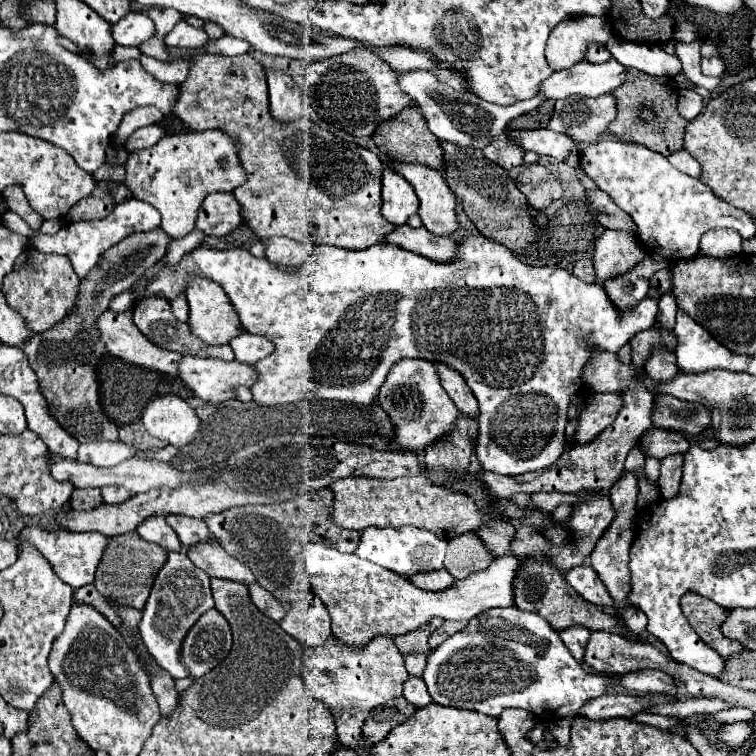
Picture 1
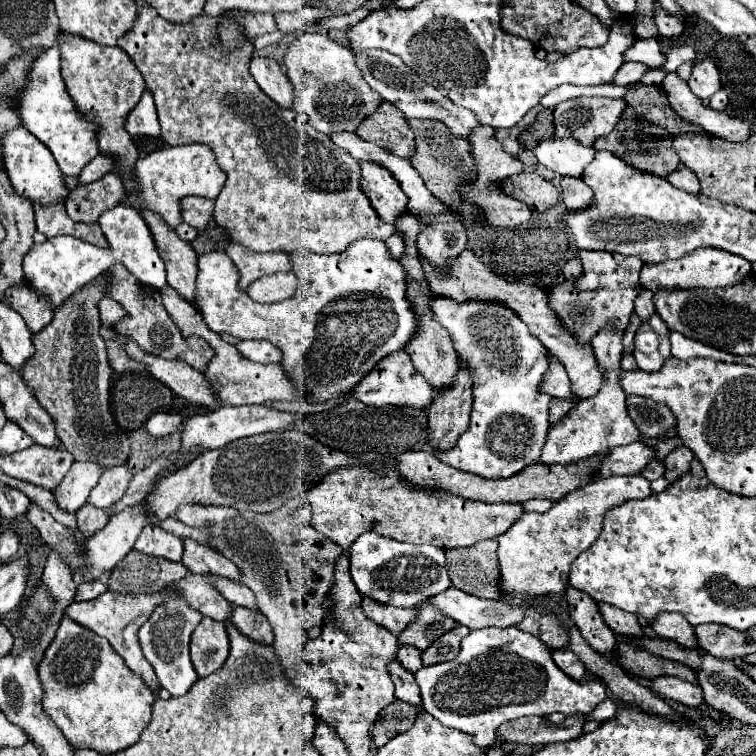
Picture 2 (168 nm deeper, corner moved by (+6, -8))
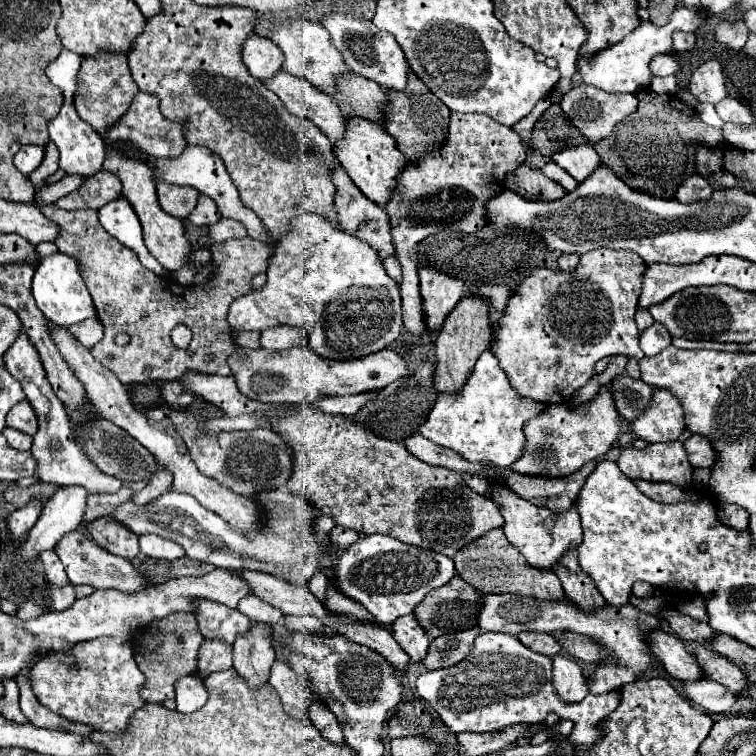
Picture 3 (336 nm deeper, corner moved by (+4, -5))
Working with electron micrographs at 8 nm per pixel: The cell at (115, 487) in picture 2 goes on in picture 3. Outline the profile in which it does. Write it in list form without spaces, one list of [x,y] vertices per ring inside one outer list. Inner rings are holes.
[[[24,331],[18,333],[16,341],[4,353],[4,367],[8,369],[8,373],[12,377],[16,377],[20,381],[20,385],[26,393],[26,399],[30,401],[30,405],[34,407],[34,411],[38,415],[38,433],[34,435],[34,443],[32,443],[32,453],[34,453],[34,459],[38,461],[36,475],[42,481],[48,481],[52,485],[84,485],[88,489],[88,493],[92,493],[92,495],[94,493],[116,493],[122,487],[122,481],[114,475],[100,471],[84,455],[80,445],[74,441],[74,433],[70,427],[66,407],[58,401],[56,393],[52,391],[52,387],[46,379],[40,355]]]

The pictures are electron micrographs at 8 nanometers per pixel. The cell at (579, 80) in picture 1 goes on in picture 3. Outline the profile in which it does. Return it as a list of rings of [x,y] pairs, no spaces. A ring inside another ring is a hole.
[[[658,55],[658,57],[652,57],[652,61],[650,61],[650,71],[652,71],[652,75],[656,75],[656,77],[664,77],[664,75],[676,73],[676,71],[678,71],[678,63],[676,63],[670,55]]]

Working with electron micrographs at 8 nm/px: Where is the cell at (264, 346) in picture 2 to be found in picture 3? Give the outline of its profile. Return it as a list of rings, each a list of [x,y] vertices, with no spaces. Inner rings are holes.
[[[290,325],[266,329],[262,331],[262,337],[260,337],[260,347],[268,351],[284,351],[284,349],[302,347],[302,345],[306,345],[306,331]]]

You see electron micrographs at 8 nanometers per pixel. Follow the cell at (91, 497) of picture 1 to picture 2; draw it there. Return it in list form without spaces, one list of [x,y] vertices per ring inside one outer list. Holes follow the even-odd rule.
[[[84,504],[76,512],[76,520],[78,520],[78,530],[82,532],[82,536],[90,538],[90,536],[94,536],[98,530],[102,530],[108,524],[110,514],[100,510],[100,508],[94,508],[92,504]]]

